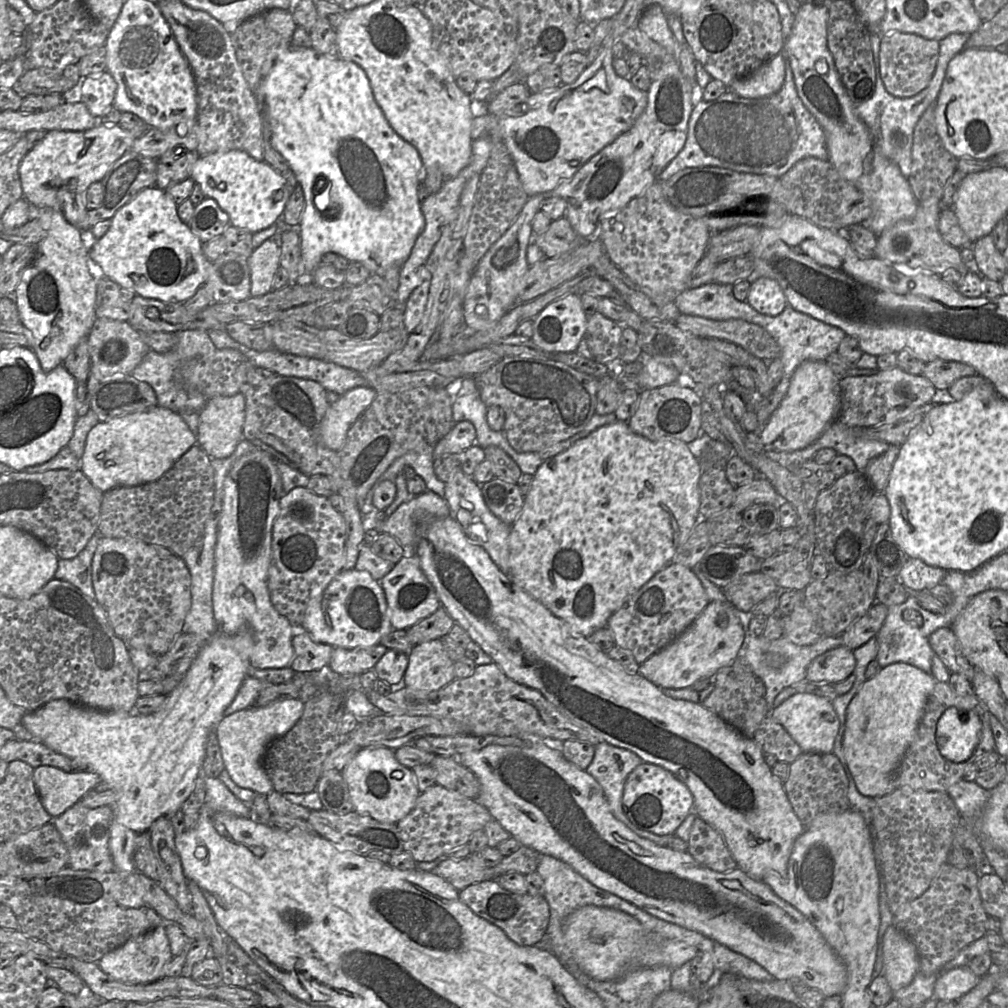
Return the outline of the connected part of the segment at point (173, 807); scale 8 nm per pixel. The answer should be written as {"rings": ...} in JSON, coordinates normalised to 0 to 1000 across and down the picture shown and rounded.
{"rings":[[[216,625],[199,644],[178,680],[164,689],[162,700],[149,709],[100,705],[65,693],[55,693],[34,705],[26,706],[22,711],[23,720],[33,729],[34,734],[68,752],[83,755],[87,764],[115,783],[116,795],[110,799],[112,813],[108,830],[108,842],[114,861],[112,864],[124,868],[135,864],[133,845],[136,829],[148,825],[156,813],[169,813],[190,787],[193,774],[199,769],[205,731],[221,712],[222,705],[232,694],[241,675],[247,672],[251,641],[252,636],[247,629],[226,631]]]}

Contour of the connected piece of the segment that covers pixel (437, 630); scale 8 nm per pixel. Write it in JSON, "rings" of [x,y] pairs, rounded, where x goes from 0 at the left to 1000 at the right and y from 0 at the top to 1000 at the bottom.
{"rings":[[[437,601],[430,609],[403,624],[403,630],[412,641],[443,630],[450,618],[441,603]]]}

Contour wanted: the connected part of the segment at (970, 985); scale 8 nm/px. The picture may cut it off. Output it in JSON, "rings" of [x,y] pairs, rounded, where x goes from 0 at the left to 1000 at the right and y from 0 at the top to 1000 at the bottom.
{"rings":[[[960,958],[943,961],[929,972],[926,990],[931,993],[950,993],[969,977],[972,970]]]}

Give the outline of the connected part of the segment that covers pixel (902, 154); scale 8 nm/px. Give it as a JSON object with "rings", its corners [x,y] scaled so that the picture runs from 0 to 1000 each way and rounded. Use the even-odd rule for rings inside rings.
{"rings":[[[944,33],[932,41],[932,58],[922,84],[910,94],[902,97],[891,97],[881,92],[873,75],[873,66],[868,66],[867,93],[862,99],[848,107],[849,113],[862,128],[875,153],[887,161],[898,176],[904,172],[907,127],[921,105],[928,102],[941,62],[957,48],[961,36],[962,34],[958,33]]]}

